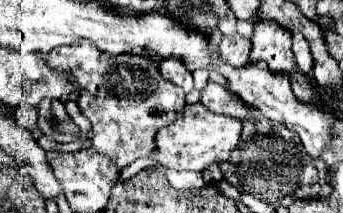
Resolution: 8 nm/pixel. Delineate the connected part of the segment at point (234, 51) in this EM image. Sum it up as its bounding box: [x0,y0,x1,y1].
[220,33,250,67]

